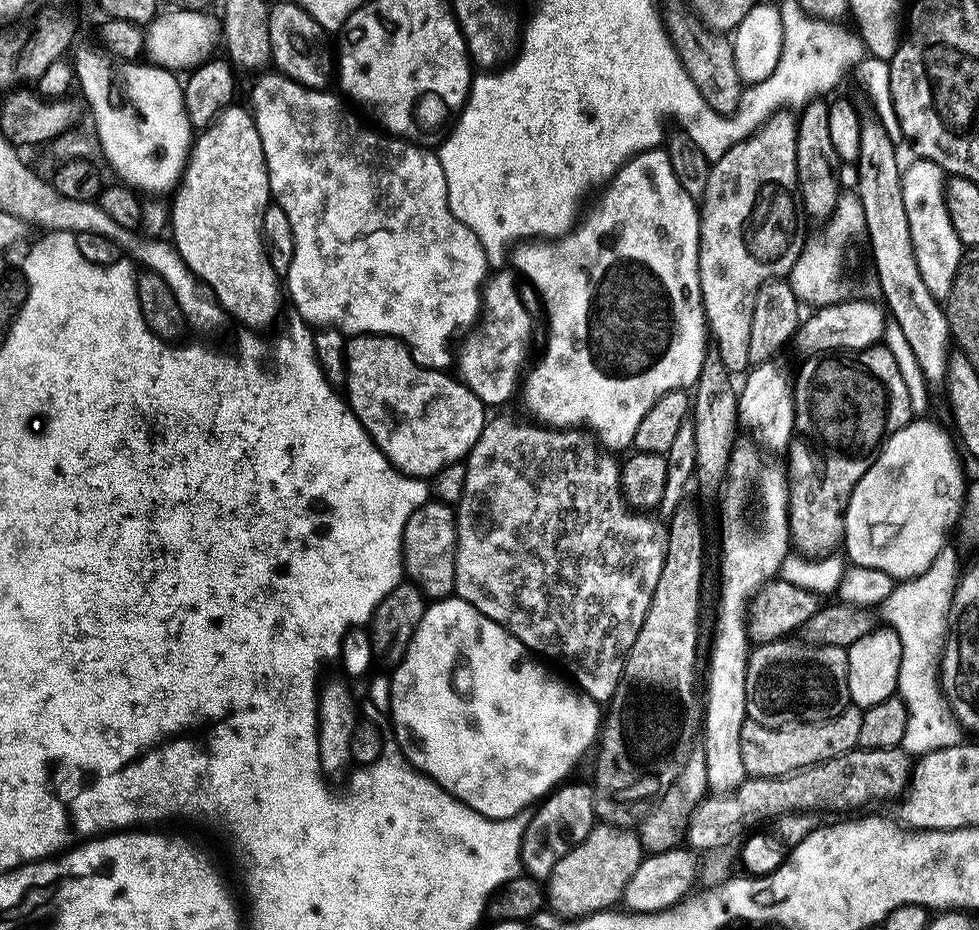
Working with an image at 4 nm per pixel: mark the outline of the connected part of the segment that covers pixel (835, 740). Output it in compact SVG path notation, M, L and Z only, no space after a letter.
M849 706L833 720L821 724L788 724L784 728L767 728L745 718L738 746L742 750L742 766L749 777L769 780L800 772L811 764L821 764L853 751L858 745L858 733L862 731L862 711Z

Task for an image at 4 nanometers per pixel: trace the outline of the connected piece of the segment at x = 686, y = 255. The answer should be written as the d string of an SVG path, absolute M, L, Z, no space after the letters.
M667 151L637 152L631 160L625 160L611 174L607 183L609 184L605 186L600 201L589 210L588 217L576 229L573 227L555 238L536 238L531 242L517 243L511 249L510 260L516 263L517 270L536 287L536 292L540 295L541 302L544 303L544 312L548 315L548 349L545 350L540 365L533 370L530 376L525 375L522 380L525 410L532 415L529 417L533 421L549 428L572 430L577 426L583 426L595 437L601 449L617 454L616 452L622 451L623 448L626 450L632 448L634 430L638 430L638 422L642 422L646 410L650 410L650 406L654 406L654 402L658 402L658 398L662 398L662 394L688 390L695 385L696 379L700 377L702 362L706 355L706 347L704 348L706 315L704 302L700 298L700 213L698 204L690 193L682 190Z

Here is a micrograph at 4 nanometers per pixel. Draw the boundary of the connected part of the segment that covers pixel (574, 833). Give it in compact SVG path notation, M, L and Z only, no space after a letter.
M587 783L567 784L557 787L535 809L537 812L533 811L528 817L528 825L520 843L520 862L523 871L531 879L547 881L554 866L558 866L558 862L569 850L584 841L586 834L590 834L590 830L597 823L593 789Z

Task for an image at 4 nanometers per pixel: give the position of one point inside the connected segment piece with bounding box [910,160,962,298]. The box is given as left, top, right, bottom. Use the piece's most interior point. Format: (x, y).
(938, 250)

